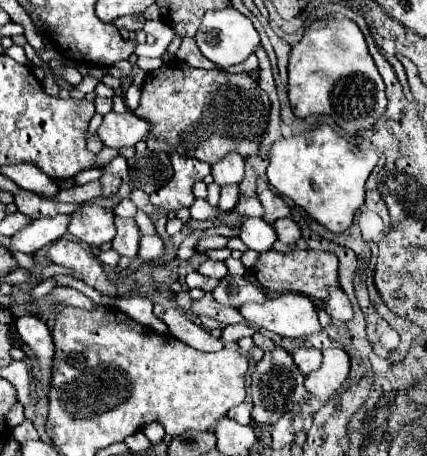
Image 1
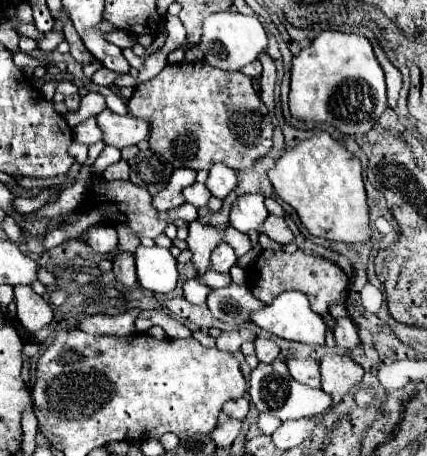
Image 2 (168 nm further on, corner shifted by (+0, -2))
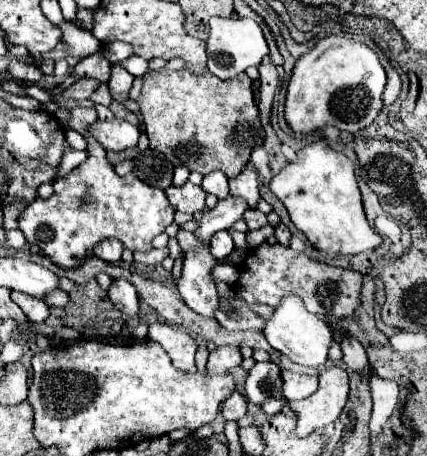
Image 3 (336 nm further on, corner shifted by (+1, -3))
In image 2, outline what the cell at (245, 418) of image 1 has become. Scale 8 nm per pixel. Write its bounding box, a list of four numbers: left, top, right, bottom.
[222,399,248,419]

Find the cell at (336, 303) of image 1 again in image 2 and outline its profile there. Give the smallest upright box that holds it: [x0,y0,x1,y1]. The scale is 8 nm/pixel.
[334,315,360,349]

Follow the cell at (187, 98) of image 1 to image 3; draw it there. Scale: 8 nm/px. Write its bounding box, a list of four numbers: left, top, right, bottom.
[137,70,265,178]

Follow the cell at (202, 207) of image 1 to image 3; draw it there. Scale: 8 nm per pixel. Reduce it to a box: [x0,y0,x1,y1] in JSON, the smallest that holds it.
[19,128,175,268]

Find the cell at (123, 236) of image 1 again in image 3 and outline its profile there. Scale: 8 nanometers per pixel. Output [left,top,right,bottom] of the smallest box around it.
[107,278,139,318]

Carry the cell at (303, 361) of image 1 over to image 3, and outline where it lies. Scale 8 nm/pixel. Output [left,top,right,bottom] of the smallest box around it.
[281,372,317,400]

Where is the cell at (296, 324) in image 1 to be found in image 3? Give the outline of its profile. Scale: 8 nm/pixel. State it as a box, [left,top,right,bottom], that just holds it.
[263,296,333,368]

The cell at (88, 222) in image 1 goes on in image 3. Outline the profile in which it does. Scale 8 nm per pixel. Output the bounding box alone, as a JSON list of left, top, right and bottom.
[93,240,123,264]

